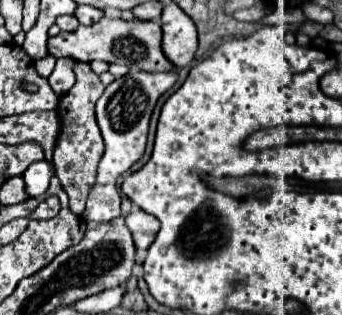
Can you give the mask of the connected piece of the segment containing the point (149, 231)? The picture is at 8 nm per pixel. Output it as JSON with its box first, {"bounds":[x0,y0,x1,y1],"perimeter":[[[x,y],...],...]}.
{"bounds":[127,207,159,249],"perimeter":[[[133,207],[133,211],[127,215],[127,227],[133,233],[135,247],[147,249],[153,243],[157,231],[159,231],[159,219],[155,215],[145,213],[139,207]]]}

